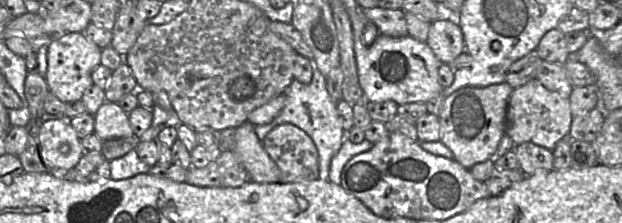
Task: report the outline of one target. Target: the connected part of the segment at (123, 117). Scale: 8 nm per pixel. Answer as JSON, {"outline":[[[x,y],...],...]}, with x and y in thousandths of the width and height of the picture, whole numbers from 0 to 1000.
{"outline":[[[169,457],[151,516],[151,596],[166,632],[180,619],[215,619],[207,511],[190,462]]]}

